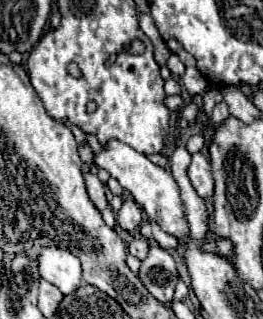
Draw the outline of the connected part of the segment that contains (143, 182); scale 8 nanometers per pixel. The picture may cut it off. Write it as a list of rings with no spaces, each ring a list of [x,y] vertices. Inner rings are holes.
[[[109,141],[107,147],[103,147],[103,151],[99,155],[95,155],[95,163],[101,169],[107,169],[111,173],[111,177],[115,177],[121,183],[123,189],[131,191],[133,199],[145,209],[149,221],[159,223],[159,227],[165,233],[177,237],[179,243],[187,243],[191,239],[189,225],[185,219],[185,205],[181,201],[181,191],[171,173],[167,173],[163,167],[151,163],[145,155],[137,153],[135,149],[131,149],[129,145],[121,143],[121,141]]]

